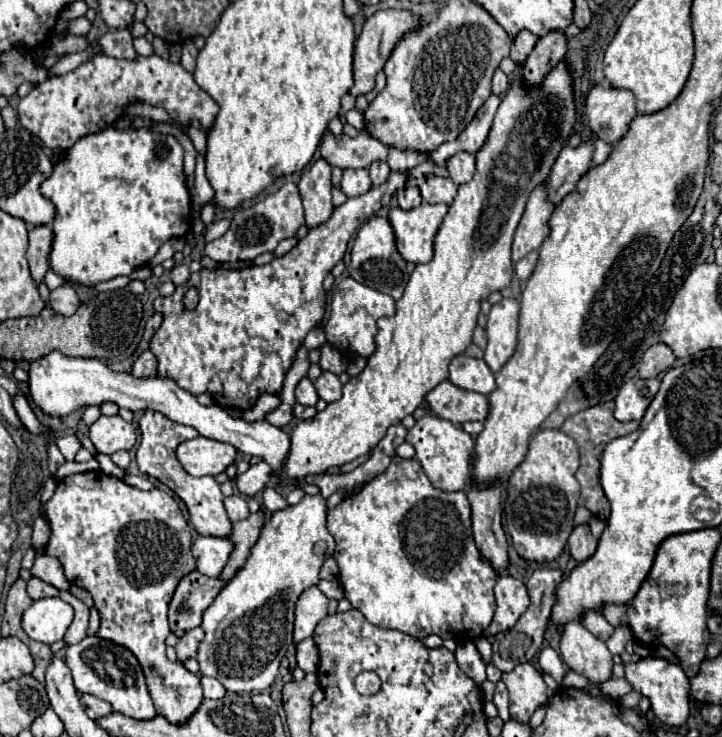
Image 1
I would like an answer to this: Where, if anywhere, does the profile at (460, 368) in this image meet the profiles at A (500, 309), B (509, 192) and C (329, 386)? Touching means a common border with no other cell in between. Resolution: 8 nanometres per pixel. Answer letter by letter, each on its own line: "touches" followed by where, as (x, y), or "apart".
A: touches (487, 365)
B: touches (450, 362)
C: apart

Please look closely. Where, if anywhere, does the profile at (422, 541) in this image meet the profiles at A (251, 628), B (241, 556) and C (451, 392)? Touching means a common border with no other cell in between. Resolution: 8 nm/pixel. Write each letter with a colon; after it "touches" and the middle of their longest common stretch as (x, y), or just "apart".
A: touches (330, 532)
B: apart
C: apart

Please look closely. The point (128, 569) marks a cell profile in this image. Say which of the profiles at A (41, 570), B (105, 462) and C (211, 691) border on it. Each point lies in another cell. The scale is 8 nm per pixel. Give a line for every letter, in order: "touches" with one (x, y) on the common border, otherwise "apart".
A: touches (60, 563)
B: touches (110, 475)
C: touches (200, 686)

